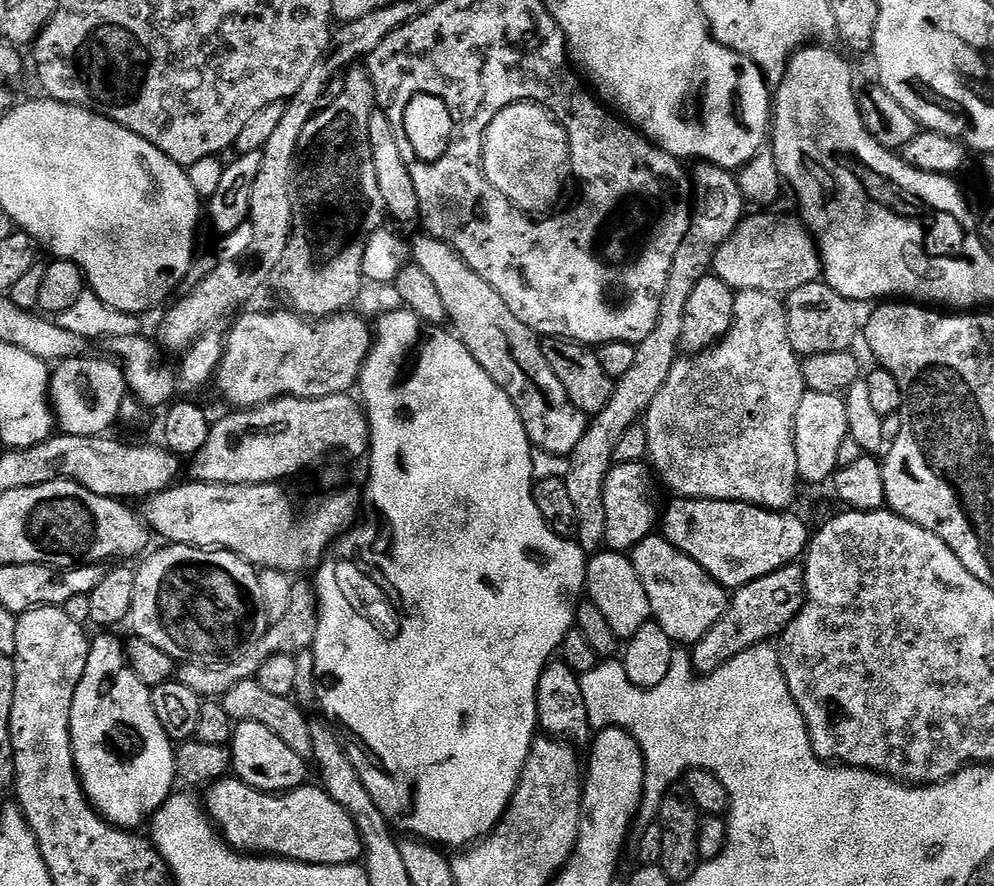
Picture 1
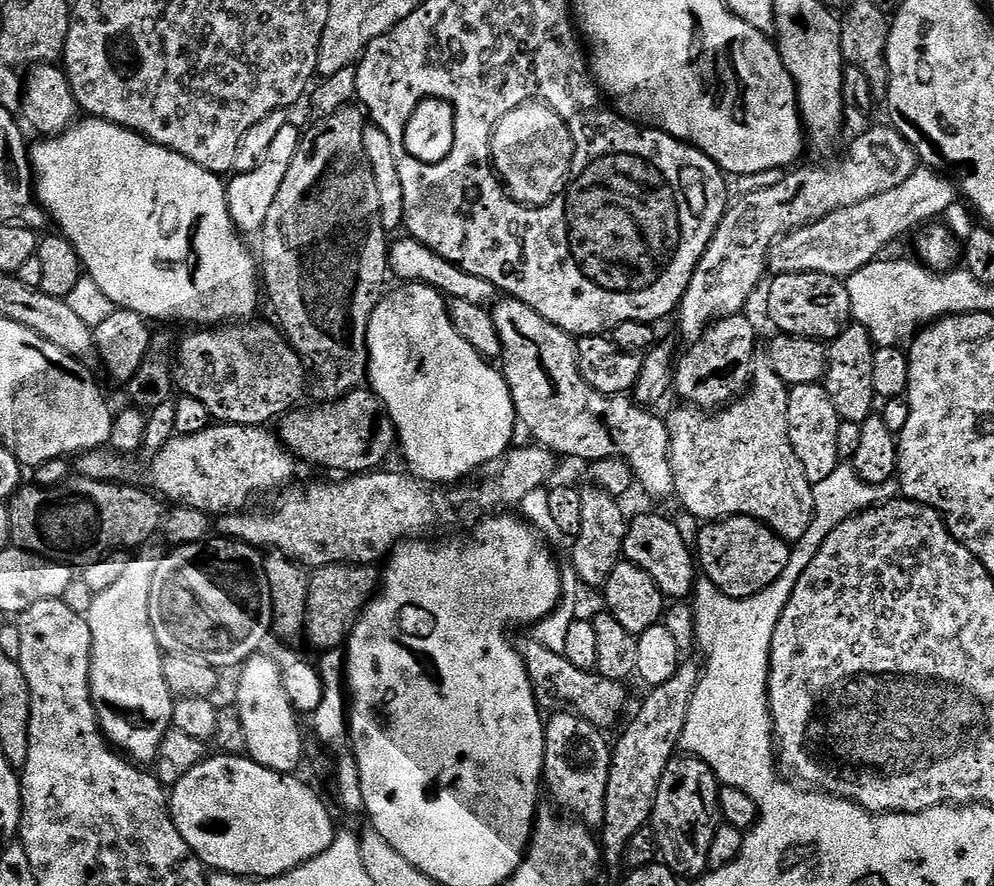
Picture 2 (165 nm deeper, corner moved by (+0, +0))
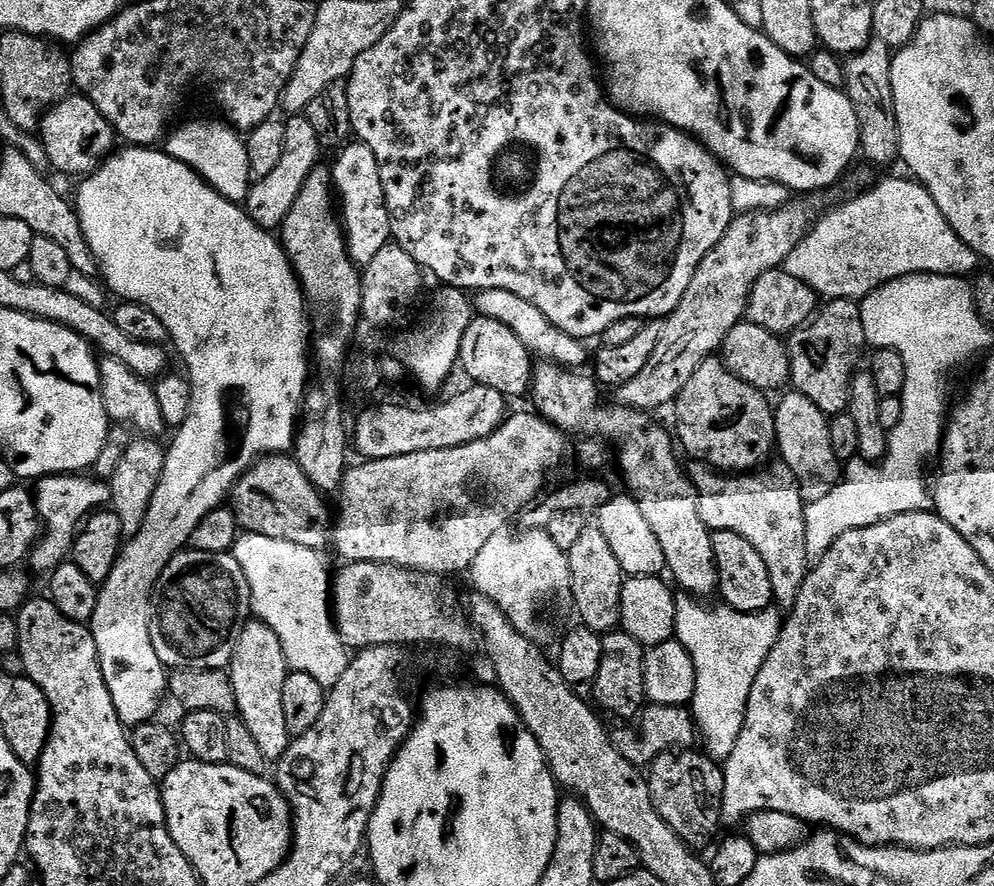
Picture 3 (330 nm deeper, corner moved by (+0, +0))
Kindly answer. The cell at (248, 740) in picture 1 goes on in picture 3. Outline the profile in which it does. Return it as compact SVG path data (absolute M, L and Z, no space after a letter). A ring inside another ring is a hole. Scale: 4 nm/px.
M249 619L242 634L238 634L238 646L234 646L230 675L236 695L236 712L242 722L246 722L256 745L270 762L280 760L290 743L286 718L282 711L282 686L288 673L288 664L277 634L263 621Z

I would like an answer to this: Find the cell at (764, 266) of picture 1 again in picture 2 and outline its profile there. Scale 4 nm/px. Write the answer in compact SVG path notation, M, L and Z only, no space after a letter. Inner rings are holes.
M919 166L902 185L889 192L834 210L822 219L779 238L767 253L767 267L773 275L824 273L847 278L877 259L894 238L947 215L950 206L957 200L957 185L947 175Z

